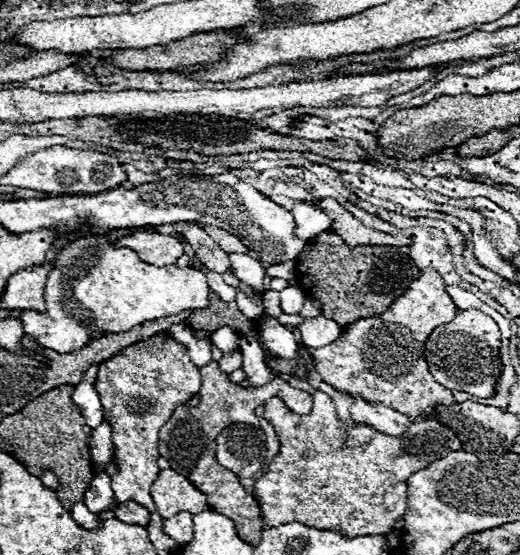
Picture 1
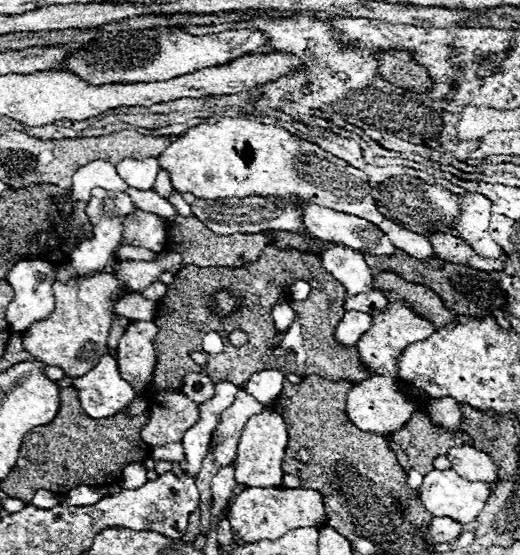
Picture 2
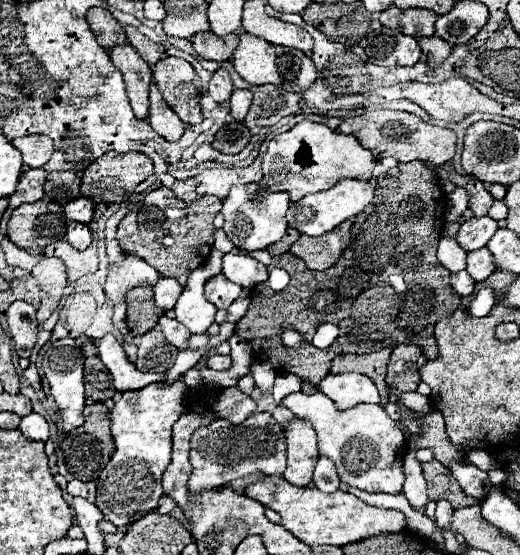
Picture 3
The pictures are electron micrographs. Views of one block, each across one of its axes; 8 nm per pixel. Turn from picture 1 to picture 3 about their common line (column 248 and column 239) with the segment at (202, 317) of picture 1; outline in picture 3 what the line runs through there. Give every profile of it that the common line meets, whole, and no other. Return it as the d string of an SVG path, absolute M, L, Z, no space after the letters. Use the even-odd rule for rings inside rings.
M420 160L390 168L388 172L378 176L376 196L372 204L368 204L368 208L364 208L364 212L360 212L354 218L352 240L348 248L342 252L340 260L332 268L316 272L316 270L308 270L304 262L290 252L282 256L274 256L268 270L284 268L290 274L290 284L280 292L274 292L266 284L256 284L250 292L250 306L248 306L246 316L236 322L236 334L252 346L256 362L270 362L274 364L278 374L296 374L300 378L308 378L314 386L324 376L330 374L332 356L338 356L338 354L362 356L362 354L368 354L372 350L380 350L386 346L416 344L422 348L422 354L426 360L436 360L438 358L438 348L436 348L436 338L434 338L436 320L440 322L440 318L452 316L456 308L460 306L460 298L450 288L450 270L442 268L436 258L436 246L438 246L440 232L444 226L442 222L444 210L446 210L446 194L432 180L432 170L424 168ZM364 246L370 246L370 262L364 254ZM318 290L332 290L338 296L340 308L334 314L324 316L312 310L310 296L316 294ZM324 322L336 324L340 328L340 334L330 348L320 350L312 346L312 338L316 334L316 328ZM288 328L304 336L298 348L286 348L282 344L282 330L288 330Z

